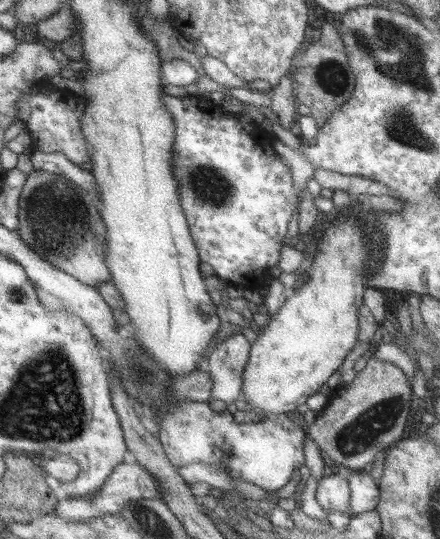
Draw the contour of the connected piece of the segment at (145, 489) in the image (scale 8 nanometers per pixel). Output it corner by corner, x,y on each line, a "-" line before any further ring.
137,462
118,464
112,474
108,476
107,482
103,484
94,494
87,497
62,497
60,496
56,508
53,510
62,520
68,522
88,522
99,516
106,516
107,513
120,514
131,500
140,498
161,499
159,484
157,480
144,470

